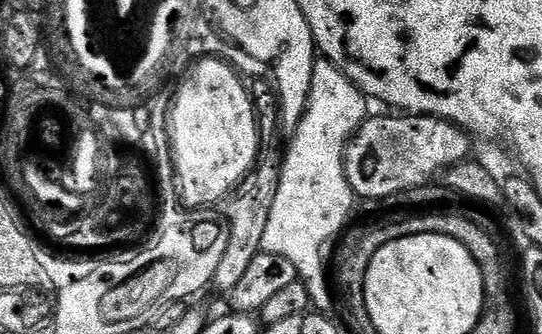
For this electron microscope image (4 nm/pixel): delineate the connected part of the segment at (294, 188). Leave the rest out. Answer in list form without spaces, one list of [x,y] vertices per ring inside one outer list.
[[[318,60],[314,64],[314,74],[310,76],[310,94],[304,115],[296,131],[287,139],[282,154],[278,188],[274,204],[270,204],[270,220],[266,220],[266,232],[262,235],[262,251],[274,256],[286,256],[286,260],[294,264],[296,277],[303,282],[306,292],[310,292],[311,309],[316,312],[331,311],[334,290],[330,285],[330,266],[328,270],[328,262],[324,259],[324,245],[340,233],[341,237],[349,225],[347,222],[352,218],[354,195],[344,177],[344,150],[369,117],[368,105],[369,99],[333,62]]]

